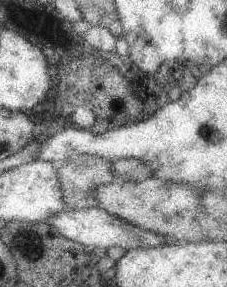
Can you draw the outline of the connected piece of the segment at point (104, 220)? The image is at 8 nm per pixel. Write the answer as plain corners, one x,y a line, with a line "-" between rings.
99,206
88,208
66,207
64,210
61,210
61,212
49,216
45,222
47,222
49,226
57,228
58,234
61,234
61,236
68,240
84,246
98,247
105,250
110,247
118,247
125,252
133,248
149,248
149,246
157,246
157,244
164,244
167,241
171,241
157,234
153,234
153,232
147,232
131,226
113,215
110,216

